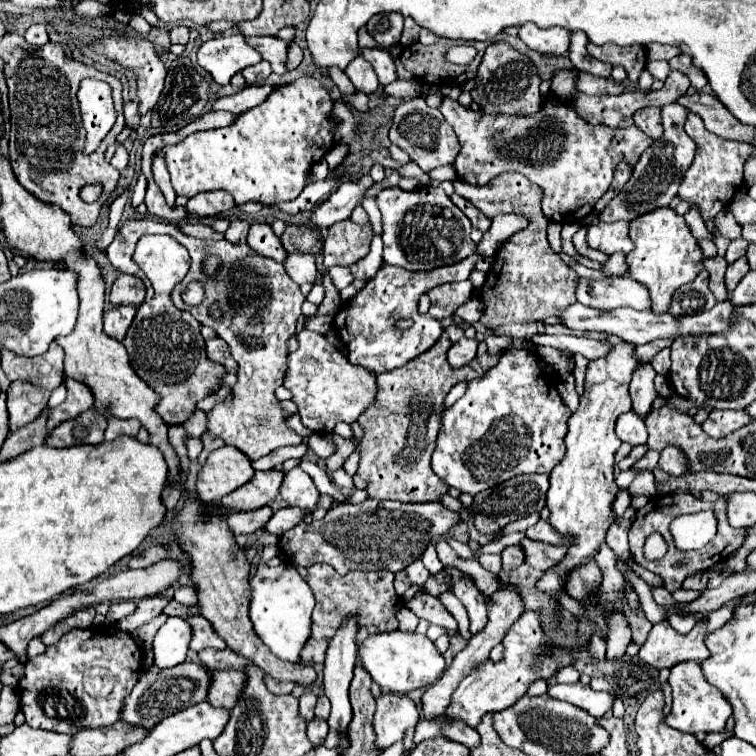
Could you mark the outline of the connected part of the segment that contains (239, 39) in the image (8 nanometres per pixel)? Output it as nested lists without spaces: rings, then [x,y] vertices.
[[[223,35],[201,43],[197,51],[197,65],[211,75],[217,85],[227,85],[229,79],[249,67],[259,63],[261,57],[245,43],[243,35]]]

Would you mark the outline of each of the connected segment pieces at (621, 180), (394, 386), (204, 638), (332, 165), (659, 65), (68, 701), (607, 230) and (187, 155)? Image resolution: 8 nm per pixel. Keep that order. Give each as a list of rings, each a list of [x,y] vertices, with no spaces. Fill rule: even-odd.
[[[627,163],[615,165],[615,175],[613,175],[613,183],[611,183],[609,191],[611,191],[611,189],[617,189],[617,191],[615,191],[615,195],[617,195],[617,193],[621,191],[621,187],[627,183],[629,177],[631,177],[631,165],[627,165]]]
[[[443,331],[439,343],[435,343],[431,351],[421,353],[415,361],[409,361],[399,369],[377,375],[375,401],[371,409],[359,415],[365,435],[359,441],[361,463],[357,471],[369,483],[367,491],[373,499],[427,503],[439,501],[449,489],[431,469],[431,453],[441,427],[443,399],[453,385],[465,379],[483,377],[493,365],[497,365],[499,355],[485,353],[459,369],[451,369],[447,363],[447,349],[449,337]]]
[[[195,615],[195,617],[187,617],[187,623],[191,625],[191,631],[193,631],[193,637],[191,637],[191,643],[189,647],[193,651],[199,651],[199,649],[207,649],[207,647],[213,647],[213,649],[225,649],[225,641],[211,629],[211,623],[201,617],[201,615]]]
[[[337,143],[337,145],[331,149],[331,153],[327,153],[327,157],[325,157],[325,161],[327,161],[327,165],[329,165],[329,171],[335,171],[335,169],[345,161],[347,155],[349,155],[349,145]]]
[[[649,61],[649,63],[647,63],[647,71],[649,71],[653,77],[665,81],[671,69],[669,69],[669,63],[667,63],[667,61]]]
[[[101,625],[89,629],[73,629],[59,639],[59,643],[47,647],[45,653],[29,659],[25,663],[25,675],[19,681],[21,711],[27,725],[35,729],[55,731],[55,733],[77,733],[79,729],[95,729],[103,725],[113,725],[119,721],[119,709],[123,707],[123,697],[131,693],[141,673],[143,649],[133,641],[133,637],[117,627]]]
[[[615,221],[615,223],[597,223],[587,227],[587,245],[591,249],[603,251],[607,255],[621,251],[621,253],[631,253],[635,249],[633,241],[629,239],[627,233],[627,223]]]
[[[301,77],[287,87],[273,91],[261,105],[237,115],[231,125],[223,129],[193,133],[185,141],[165,147],[163,153],[167,157],[167,169],[171,173],[171,183],[177,195],[193,197],[203,191],[223,189],[233,195],[237,205],[247,201],[271,205],[281,201],[293,201],[303,191],[311,165],[321,161],[335,143],[333,127],[333,99],[329,97],[321,81],[317,81],[315,77]]]

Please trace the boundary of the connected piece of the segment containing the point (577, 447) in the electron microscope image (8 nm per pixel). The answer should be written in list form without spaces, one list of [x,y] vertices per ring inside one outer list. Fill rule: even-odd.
[[[619,343],[613,345],[605,357],[589,361],[585,373],[583,395],[579,399],[579,407],[569,419],[569,431],[565,435],[567,455],[565,459],[549,473],[549,491],[547,491],[547,507],[551,509],[551,525],[561,535],[575,537],[575,545],[569,547],[569,553],[563,563],[555,565],[551,571],[543,575],[537,583],[537,591],[545,595],[545,591],[563,591],[563,579],[567,571],[577,567],[579,563],[589,561],[597,547],[605,541],[605,533],[613,523],[615,515],[611,513],[611,501],[615,501],[615,493],[619,487],[613,481],[613,455],[619,449],[621,441],[615,435],[615,421],[619,415],[631,409],[629,399],[629,383],[633,371],[641,365],[635,357],[635,345]]]

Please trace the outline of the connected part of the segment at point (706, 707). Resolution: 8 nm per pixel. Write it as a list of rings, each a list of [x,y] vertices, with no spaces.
[[[695,661],[679,663],[671,667],[669,675],[669,685],[673,687],[673,705],[669,715],[665,717],[665,723],[677,731],[683,733],[713,733],[713,731],[723,731],[727,719],[731,717],[731,705],[723,701],[723,695],[719,695],[719,689],[707,683],[703,677],[701,665]]]

